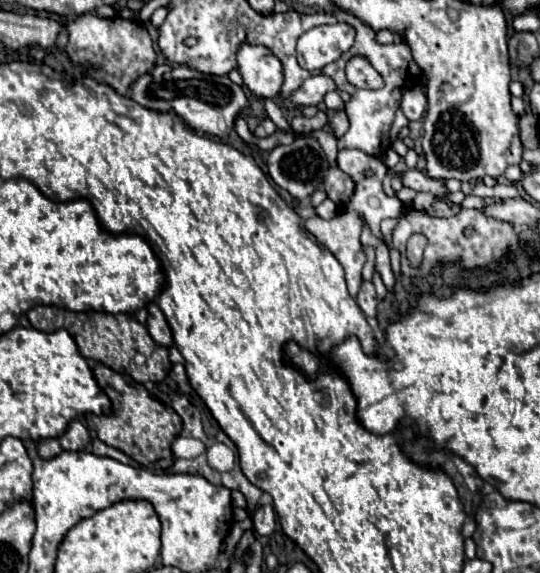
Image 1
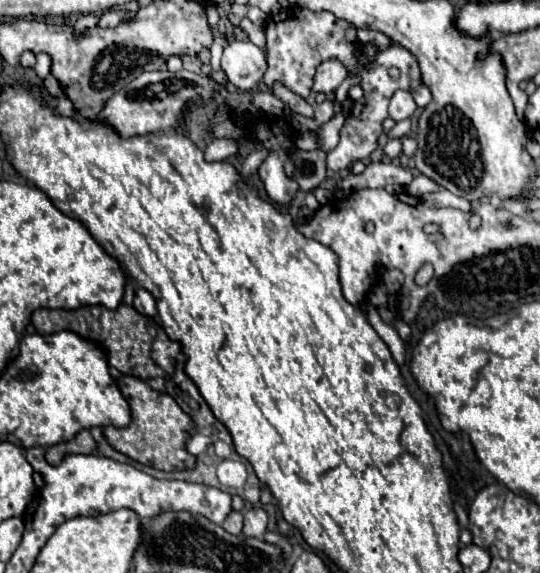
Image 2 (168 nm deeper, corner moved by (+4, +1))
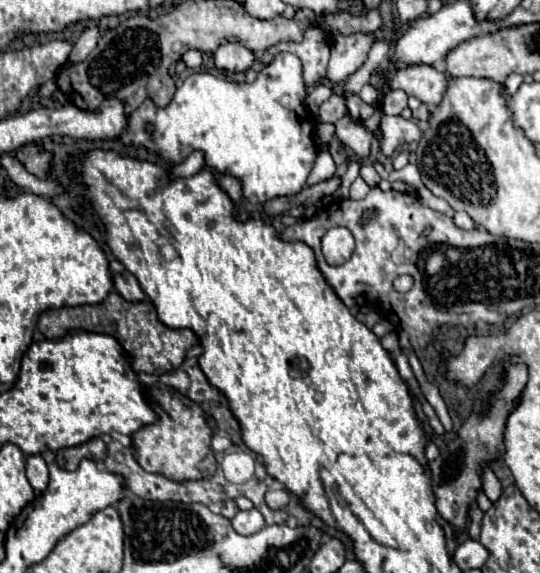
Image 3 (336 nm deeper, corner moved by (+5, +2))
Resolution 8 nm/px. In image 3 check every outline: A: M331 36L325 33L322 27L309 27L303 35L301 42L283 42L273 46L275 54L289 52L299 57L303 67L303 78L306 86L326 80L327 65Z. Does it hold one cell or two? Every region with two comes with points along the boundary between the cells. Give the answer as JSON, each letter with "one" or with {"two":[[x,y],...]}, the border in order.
{"A":"one"}

